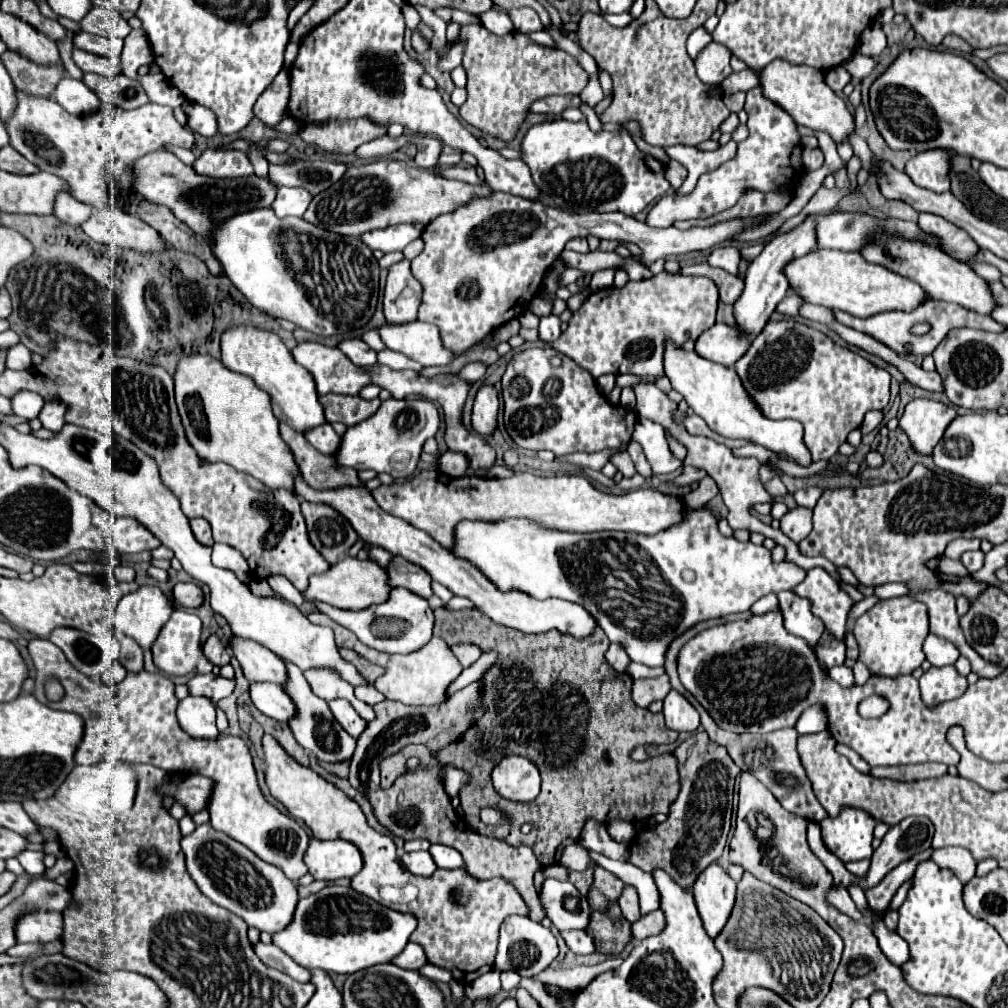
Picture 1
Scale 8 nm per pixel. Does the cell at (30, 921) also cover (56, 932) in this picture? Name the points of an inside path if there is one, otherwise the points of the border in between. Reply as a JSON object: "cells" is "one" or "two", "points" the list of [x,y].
{"cells":"one","points":[[49,930]]}

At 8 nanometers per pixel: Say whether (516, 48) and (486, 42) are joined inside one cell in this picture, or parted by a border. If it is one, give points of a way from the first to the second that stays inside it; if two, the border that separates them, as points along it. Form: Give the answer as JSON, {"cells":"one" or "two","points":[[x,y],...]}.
{"cells":"one","points":[[500,49]]}

